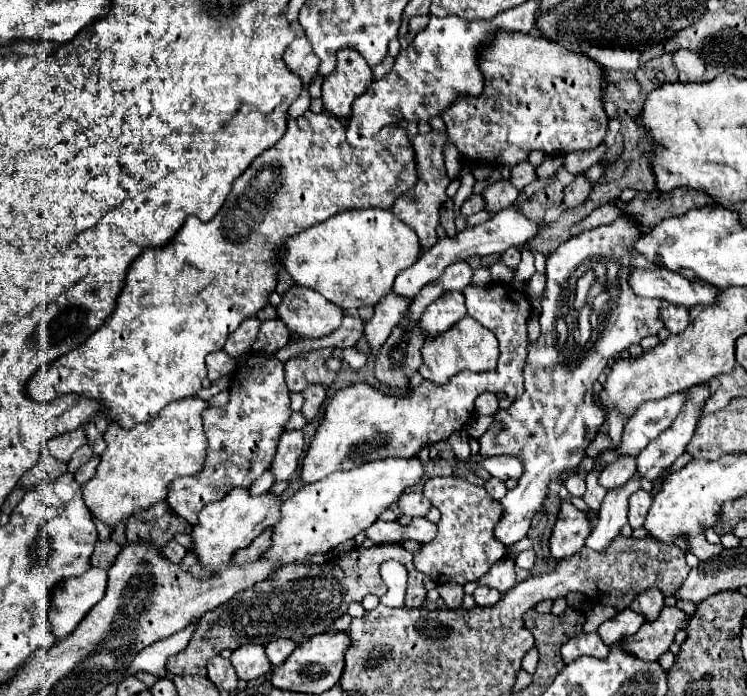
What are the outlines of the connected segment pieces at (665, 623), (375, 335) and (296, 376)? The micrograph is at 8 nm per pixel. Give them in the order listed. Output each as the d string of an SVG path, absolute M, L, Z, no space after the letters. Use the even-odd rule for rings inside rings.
M664 607L656 621L644 623L638 633L622 641L622 649L642 661L656 661L674 641L674 633L686 621L686 615L678 607Z
M392 291L388 293L388 297L384 297L384 301L380 301L374 307L374 317L372 321L366 323L366 329L364 329L364 335L370 347L374 349L382 347L382 343L388 339L392 329L398 325L398 321L406 313L408 305L410 305L408 297L400 297Z
M334 347L318 349L312 355L298 355L296 359L290 357L284 363L286 371L286 385L292 393L302 393L308 385L324 385L330 387L336 379L336 373L332 373L326 367L326 359L334 355Z

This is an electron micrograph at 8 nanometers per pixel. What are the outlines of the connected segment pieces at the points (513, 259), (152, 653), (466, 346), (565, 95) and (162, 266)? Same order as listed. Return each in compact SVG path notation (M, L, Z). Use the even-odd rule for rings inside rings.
M512 247L512 249L504 251L504 255L502 255L502 263L508 265L508 269L516 269L518 263L520 263L520 249L518 249L518 247Z
M198 617L186 629L182 629L180 633L176 633L176 635L164 639L164 641L158 641L156 645L150 645L148 649L142 649L136 655L134 663L130 665L126 677L134 675L136 671L146 671L146 673L152 673L156 677L168 677L168 671L166 671L168 657L174 657L176 653L182 651L182 647L188 645L196 625L198 625Z
M466 315L456 325L452 325L446 333L440 333L436 339L426 339L422 347L422 359L424 363L420 367L420 375L432 383L446 385L460 371L482 373L496 369L498 345L490 329L484 329L484 325L480 325L476 319Z
M498 33L494 43L488 45L482 53L480 53L480 61L478 61L482 73L484 73L484 91L480 97L460 97L456 101L456 105L452 105L450 109L446 109L442 113L442 121L446 123L446 131L448 131L448 137L450 141L458 147L460 155L466 157L470 163L474 165L516 165L518 161L524 161L528 157L528 153L532 149L538 149L538 151L544 151L546 155L548 153L572 153L572 151L582 151L582 149L592 149L596 145L600 145L604 141L604 135L606 135L606 129L608 129L608 115L602 107L602 71L598 67L598 63L594 63L588 55L584 53L572 53L564 47L560 47L558 43L554 41L548 41L548 39L534 39L532 35L524 35L524 33Z
M306 111L302 117L290 119L284 137L272 149L264 151L264 155L256 157L234 181L226 203L212 221L204 223L198 217L188 217L170 245L144 249L140 253L128 271L126 287L118 297L112 317L108 317L84 345L40 367L26 383L28 397L42 405L66 393L96 399L110 423L114 421L122 429L130 429L136 423L156 417L164 405L196 395L206 377L206 355L222 349L228 335L244 319L256 317L268 303L280 267L276 245L280 245L284 237L296 235L348 209L390 209L414 183L414 149L402 127L384 127L380 131L380 143L372 149L372 155L368 155L368 151L354 151L346 143L346 127L332 113Z

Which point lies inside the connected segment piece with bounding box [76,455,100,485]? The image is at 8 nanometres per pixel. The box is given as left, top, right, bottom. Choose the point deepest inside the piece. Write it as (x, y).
(83, 474)

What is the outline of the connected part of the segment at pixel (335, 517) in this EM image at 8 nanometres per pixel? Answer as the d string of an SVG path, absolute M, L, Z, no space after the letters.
M386 457L370 461L368 465L352 471L338 471L326 479L304 485L294 497L282 503L280 521L274 527L274 545L264 553L266 559L280 565L306 563L308 555L328 553L336 545L354 539L360 531L368 529L382 511L400 499L402 493L410 491L424 479L424 467L420 457Z

